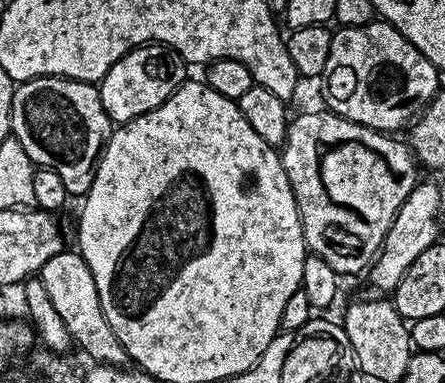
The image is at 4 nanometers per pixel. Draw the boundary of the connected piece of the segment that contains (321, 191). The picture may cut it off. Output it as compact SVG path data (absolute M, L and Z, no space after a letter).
M322 111L322 113L301 113L295 116L289 122L289 130L285 133L285 143L280 150L281 162L287 171L287 179L293 188L295 195L295 203L299 211L299 219L303 227L303 235L305 236L305 248L314 257L322 257L325 262L339 275L345 273L361 273L364 274L369 266L373 264L377 254L381 251L381 244L387 235L387 231L391 227L391 223L395 219L395 215L399 211L399 207L407 199L407 195L413 190L413 186L418 184L417 169L418 162L415 160L415 154L408 144L405 145L401 141L396 141L396 136L383 133L380 129L369 129L366 125L360 125L354 121L343 119L337 113Z

